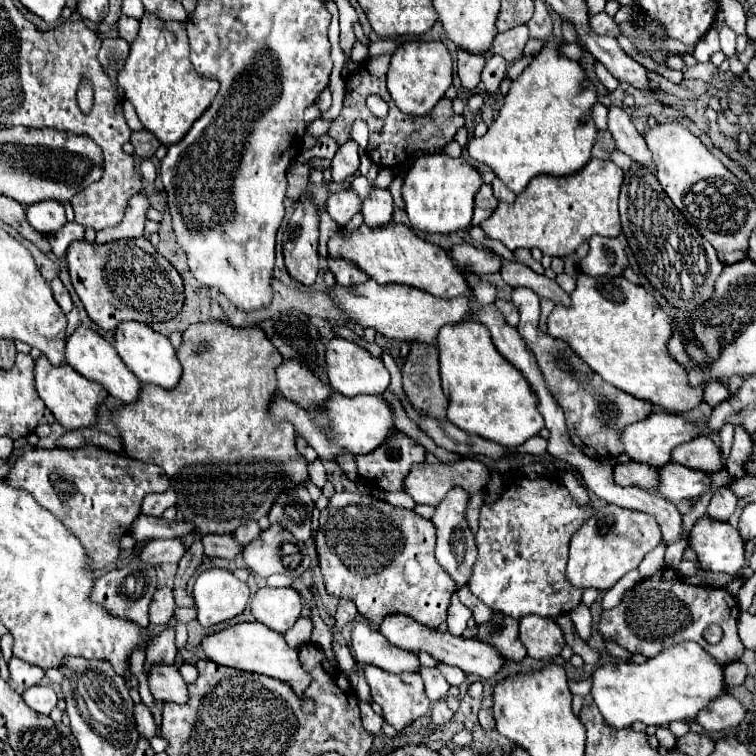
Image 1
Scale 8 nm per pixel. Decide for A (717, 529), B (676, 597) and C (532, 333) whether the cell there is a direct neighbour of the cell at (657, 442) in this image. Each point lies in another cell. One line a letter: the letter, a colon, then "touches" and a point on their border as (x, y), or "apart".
A: apart
B: apart
C: touches (626, 427)

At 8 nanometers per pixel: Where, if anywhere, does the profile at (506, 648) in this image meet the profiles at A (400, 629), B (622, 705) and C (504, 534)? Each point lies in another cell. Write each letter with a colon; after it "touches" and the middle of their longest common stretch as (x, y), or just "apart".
A: touches (492, 646)
B: apart
C: touches (507, 615)

